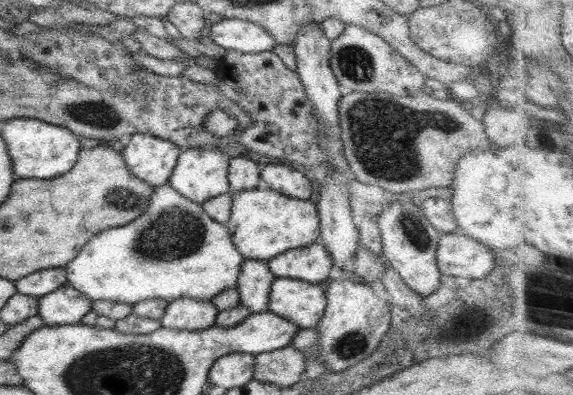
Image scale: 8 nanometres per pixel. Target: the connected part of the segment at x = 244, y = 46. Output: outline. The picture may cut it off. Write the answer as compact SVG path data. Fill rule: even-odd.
M223 19L219 23L208 25L206 35L226 50L255 54L270 51L276 45L274 37L256 23L242 19Z

